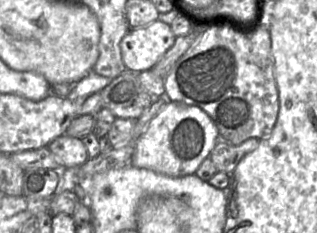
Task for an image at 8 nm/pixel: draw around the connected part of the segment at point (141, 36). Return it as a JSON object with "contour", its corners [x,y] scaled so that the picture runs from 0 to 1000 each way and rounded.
{"contour":[[[505,86],[410,124],[379,185],[397,296],[426,313],[476,300],[552,167],[539,112]]]}

